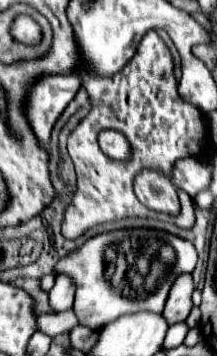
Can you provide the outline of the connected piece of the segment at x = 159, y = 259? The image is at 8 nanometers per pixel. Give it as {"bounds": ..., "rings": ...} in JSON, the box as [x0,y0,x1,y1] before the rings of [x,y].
{"bounds":[54,229,198,331],"rings":[[[124,229],[88,239],[56,263],[54,275],[68,275],[74,281],[74,313],[80,325],[98,331],[126,313],[162,313],[172,283],[182,273],[192,273],[196,261],[198,255],[190,241],[156,229]]]}

